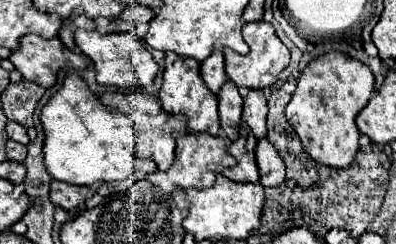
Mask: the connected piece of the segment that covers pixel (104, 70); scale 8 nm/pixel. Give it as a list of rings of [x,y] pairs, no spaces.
[[[75,31],[75,43],[83,55],[87,55],[95,63],[97,83],[99,85],[115,85],[115,87],[137,87],[137,85],[151,85],[159,65],[153,55],[143,47],[135,33],[107,33],[101,35],[99,31]]]

